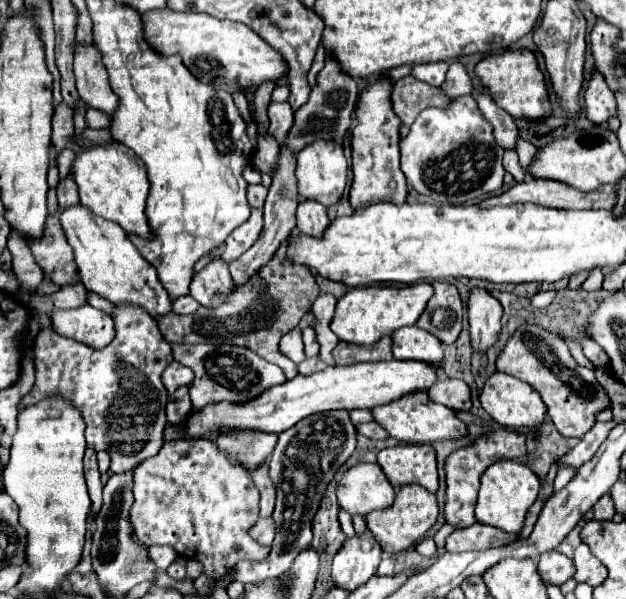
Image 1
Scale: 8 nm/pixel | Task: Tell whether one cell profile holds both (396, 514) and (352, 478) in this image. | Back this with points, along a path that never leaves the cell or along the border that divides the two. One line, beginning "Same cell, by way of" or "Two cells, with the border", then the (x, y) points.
Two cells, with the border (365, 516), (367, 516), (371, 511), (383, 510), (387, 509), (387, 507), (390, 507), (394, 503), (396, 497), (396, 490)

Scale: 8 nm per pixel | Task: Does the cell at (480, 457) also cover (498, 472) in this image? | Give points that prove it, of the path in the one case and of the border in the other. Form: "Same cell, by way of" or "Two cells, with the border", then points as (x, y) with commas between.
Two cells, with the border (477, 522), (474, 510), (478, 501), (480, 480), (483, 473), (493, 463), (501, 459), (513, 458), (514, 460), (525, 461)

